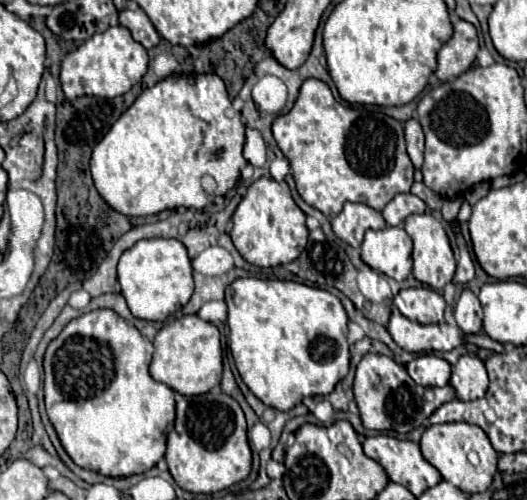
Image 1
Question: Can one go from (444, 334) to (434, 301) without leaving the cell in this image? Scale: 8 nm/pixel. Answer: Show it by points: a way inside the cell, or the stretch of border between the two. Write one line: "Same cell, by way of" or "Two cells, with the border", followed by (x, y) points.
Two cells, with the border (394, 308), (397, 308), (405, 317), (407, 317), (407, 319), (410, 319), (411, 321), (416, 321), (417, 323), (437, 324), (443, 322), (446, 319)

